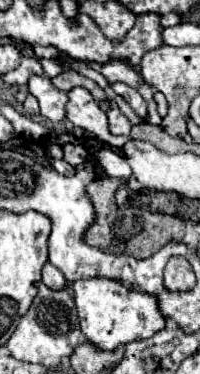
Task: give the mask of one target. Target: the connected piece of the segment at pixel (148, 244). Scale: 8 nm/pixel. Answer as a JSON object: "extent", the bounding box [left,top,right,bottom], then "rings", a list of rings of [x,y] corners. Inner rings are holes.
{"extent":[84,177,184,259],"rings":[[[114,177],[94,179],[86,187],[86,193],[90,193],[90,201],[92,201],[94,213],[96,213],[94,225],[90,225],[90,229],[86,229],[84,241],[88,245],[102,249],[106,253],[118,253],[118,255],[130,255],[134,259],[146,259],[146,257],[154,255],[168,241],[176,241],[176,243],[182,241],[182,237],[184,237],[184,221],[182,219],[166,217],[166,215],[140,217],[140,209],[132,207],[130,203],[126,203],[120,209],[114,201],[114,193],[118,187],[120,187],[120,181]]]}

